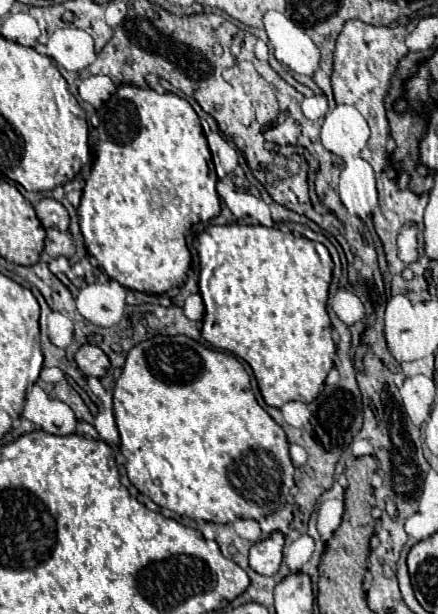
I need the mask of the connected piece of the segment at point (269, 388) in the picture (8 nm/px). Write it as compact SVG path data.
M232 223L206 227L196 241L196 251L200 255L200 295L206 307L202 337L252 367L260 393L270 407L282 407L288 401L314 401L336 355L332 323L326 311L334 269L328 249L306 237L284 233L278 227Z

